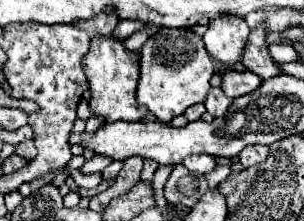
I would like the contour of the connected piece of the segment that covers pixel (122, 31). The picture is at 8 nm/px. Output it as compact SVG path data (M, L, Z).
M120 21L116 25L116 29L112 31L112 35L120 37L120 41L124 41L128 35L132 35L132 33L136 33L140 29L144 29L144 23L140 23L140 21Z

